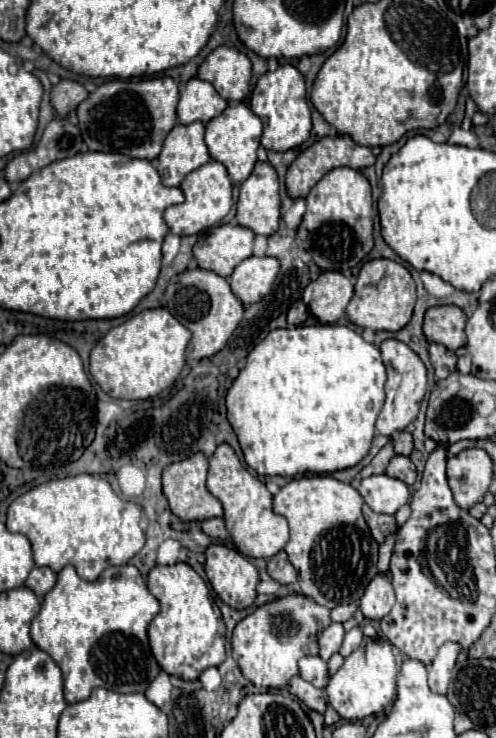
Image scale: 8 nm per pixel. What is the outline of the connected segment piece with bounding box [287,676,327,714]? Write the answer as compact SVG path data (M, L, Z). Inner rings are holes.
M293 676L293 678L289 680L289 684L287 684L287 690L289 690L293 696L297 696L307 708L317 710L317 712L321 712L321 714L325 712L325 708L327 708L325 692L319 690L319 688L315 688L313 684L305 682L301 676Z

